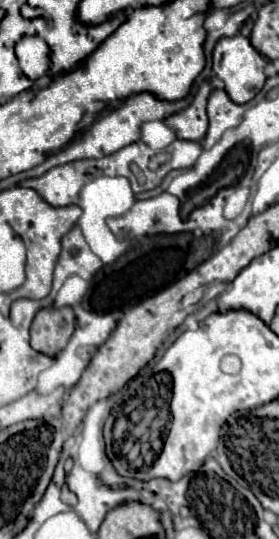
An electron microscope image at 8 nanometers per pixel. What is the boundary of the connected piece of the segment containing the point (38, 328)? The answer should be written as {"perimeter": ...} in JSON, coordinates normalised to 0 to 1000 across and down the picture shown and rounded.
{"perimeter":[[[161,570],[111,599],[111,644],[161,659],[211,655],[269,610],[254,570]]]}

